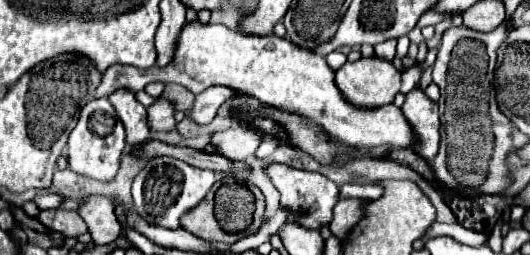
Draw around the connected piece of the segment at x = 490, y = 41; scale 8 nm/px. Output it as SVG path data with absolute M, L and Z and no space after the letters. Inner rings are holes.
M502 23L490 33L480 33L474 29L468 29L464 25L460 27L450 27L442 35L442 43L438 49L438 57L434 63L432 79L440 87L440 151L430 163L436 179L458 193L490 193L496 195L504 187L508 187L508 169L504 165L508 153L512 151L512 123L508 121L506 115L500 113L494 97L494 63L496 63L496 51L500 43L508 37L506 27L508 23ZM470 39L470 41L466 41ZM462 43L468 43L470 47L482 49L488 57L476 57L472 53L452 57L454 49Z

